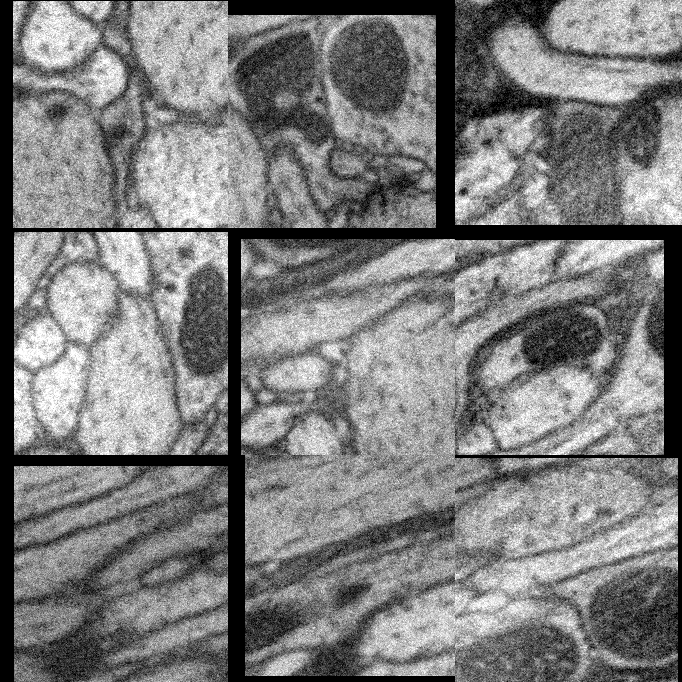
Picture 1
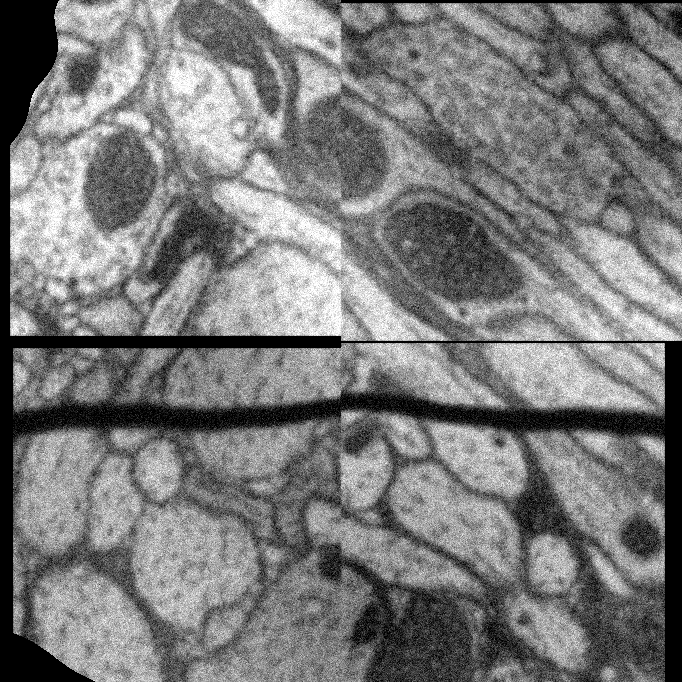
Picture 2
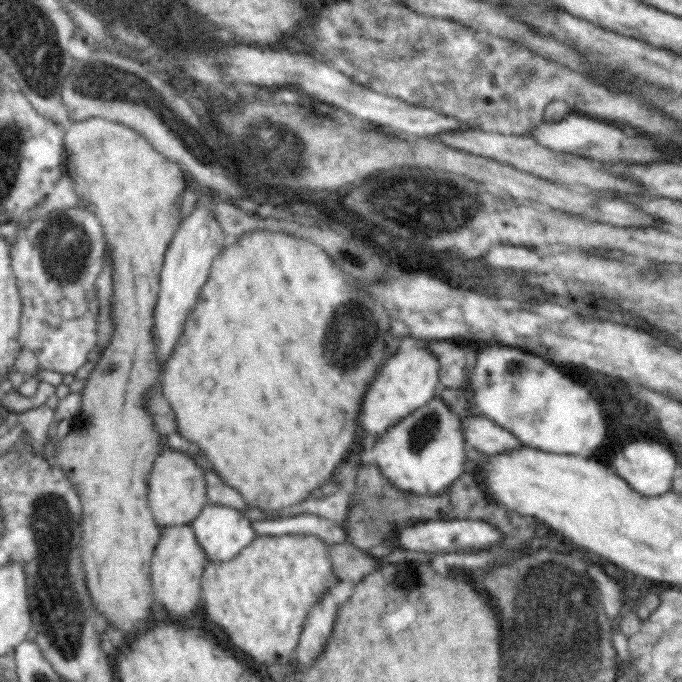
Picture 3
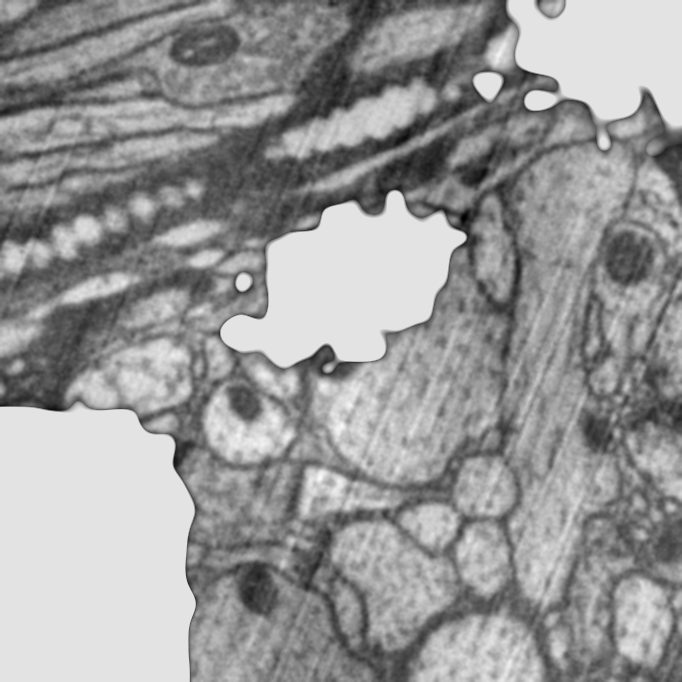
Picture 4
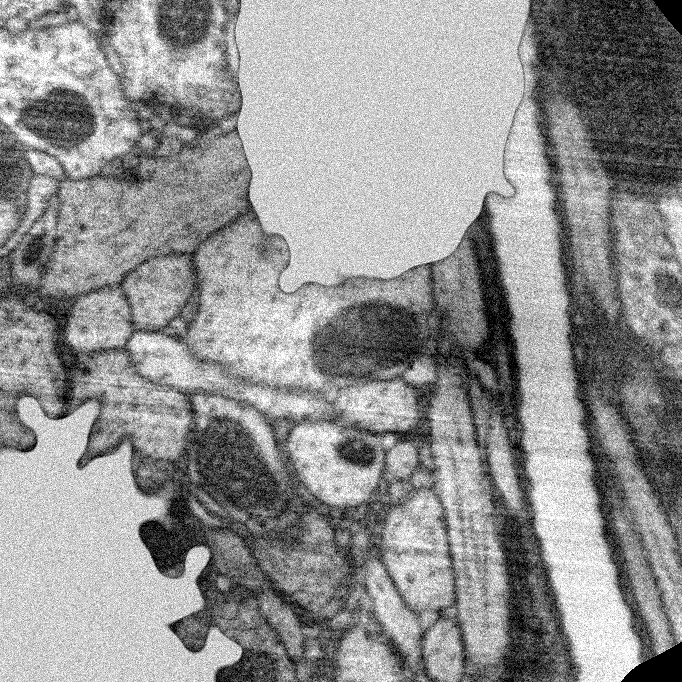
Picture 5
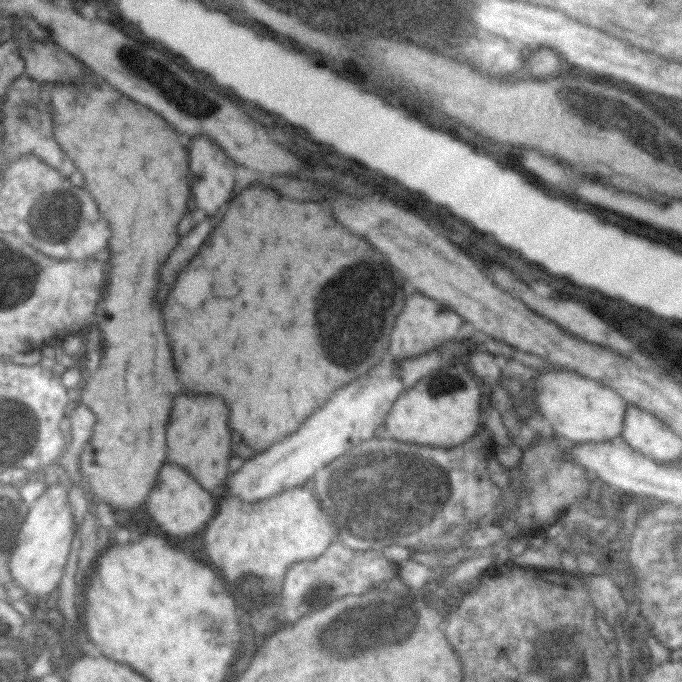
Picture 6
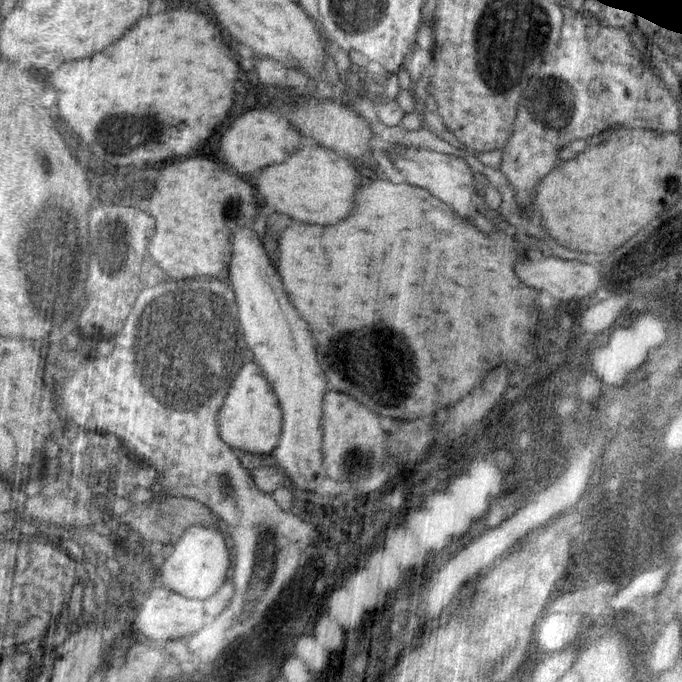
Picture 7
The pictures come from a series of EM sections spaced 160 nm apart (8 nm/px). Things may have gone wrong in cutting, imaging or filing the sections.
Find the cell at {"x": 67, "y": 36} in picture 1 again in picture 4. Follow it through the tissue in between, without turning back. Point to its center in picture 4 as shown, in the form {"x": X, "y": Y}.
{"x": 245, "y": 429}

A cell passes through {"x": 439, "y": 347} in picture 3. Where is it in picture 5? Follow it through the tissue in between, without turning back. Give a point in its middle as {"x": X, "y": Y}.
{"x": 402, "y": 461}

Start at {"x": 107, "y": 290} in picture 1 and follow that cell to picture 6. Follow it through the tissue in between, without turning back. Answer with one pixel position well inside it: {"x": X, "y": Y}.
{"x": 198, "y": 438}

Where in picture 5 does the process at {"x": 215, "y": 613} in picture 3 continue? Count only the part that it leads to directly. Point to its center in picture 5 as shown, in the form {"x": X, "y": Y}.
{"x": 111, "y": 403}

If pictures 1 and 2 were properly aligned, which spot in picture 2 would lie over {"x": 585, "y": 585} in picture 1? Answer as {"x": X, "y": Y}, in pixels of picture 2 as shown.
{"x": 395, "y": 146}

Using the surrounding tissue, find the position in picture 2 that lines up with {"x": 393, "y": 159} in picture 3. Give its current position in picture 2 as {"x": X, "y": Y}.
{"x": 453, "y": 204}

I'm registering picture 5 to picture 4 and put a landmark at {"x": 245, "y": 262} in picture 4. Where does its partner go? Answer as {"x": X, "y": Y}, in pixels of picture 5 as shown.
{"x": 458, "y": 381}

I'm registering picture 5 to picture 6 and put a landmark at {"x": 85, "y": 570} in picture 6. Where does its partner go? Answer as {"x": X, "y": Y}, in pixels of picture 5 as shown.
{"x": 4, "y": 273}

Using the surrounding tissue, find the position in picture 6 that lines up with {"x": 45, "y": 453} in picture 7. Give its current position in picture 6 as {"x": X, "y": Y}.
{"x": 537, "y": 589}

